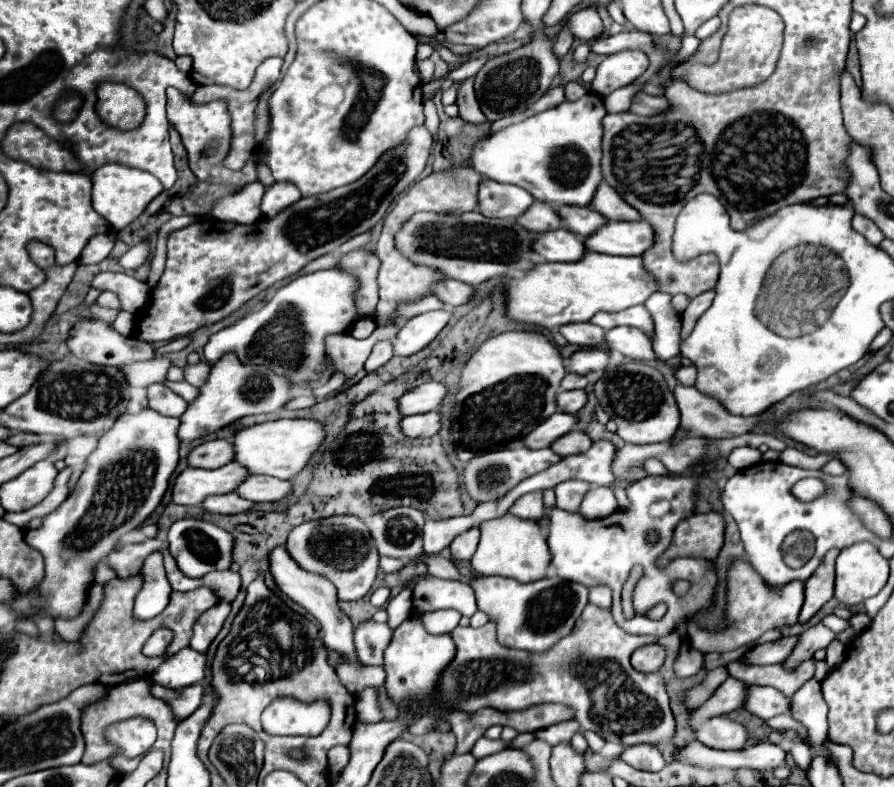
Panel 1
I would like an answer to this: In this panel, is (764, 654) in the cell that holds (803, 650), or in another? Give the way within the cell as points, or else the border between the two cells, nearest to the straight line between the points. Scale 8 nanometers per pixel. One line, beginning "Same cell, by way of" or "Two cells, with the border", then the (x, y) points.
Two cells, with the border (781, 664), (784, 663), (785, 659), (792, 653), (792, 650), (794, 649), (796, 642), (798, 641), (798, 637)

